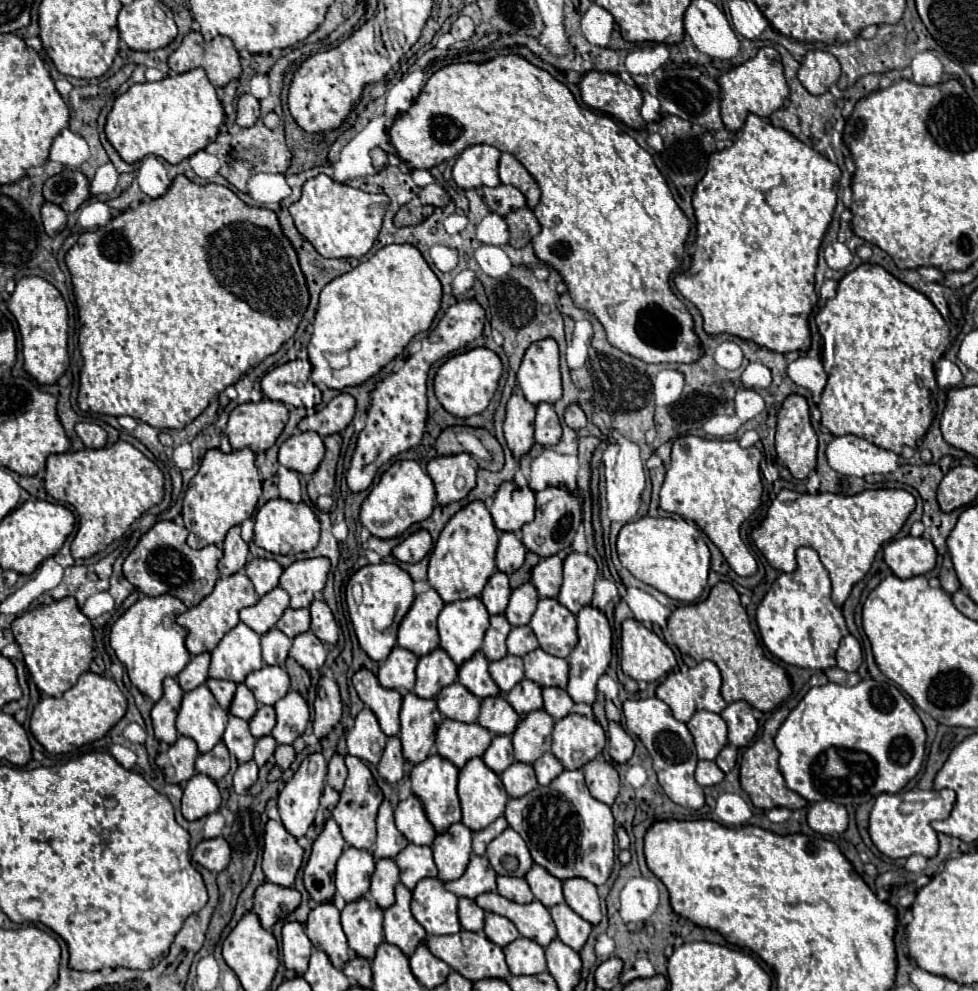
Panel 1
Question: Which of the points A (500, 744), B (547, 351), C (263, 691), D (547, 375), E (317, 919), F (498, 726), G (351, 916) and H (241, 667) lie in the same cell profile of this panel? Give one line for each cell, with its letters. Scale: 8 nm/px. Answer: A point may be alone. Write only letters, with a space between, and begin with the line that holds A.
A
B D
C
E
F
G
H

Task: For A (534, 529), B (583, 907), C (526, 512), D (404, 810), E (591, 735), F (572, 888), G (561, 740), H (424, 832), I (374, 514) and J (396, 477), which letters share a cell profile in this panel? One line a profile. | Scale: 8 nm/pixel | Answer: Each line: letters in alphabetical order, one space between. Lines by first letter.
A
B F
C
D H
E G
I J

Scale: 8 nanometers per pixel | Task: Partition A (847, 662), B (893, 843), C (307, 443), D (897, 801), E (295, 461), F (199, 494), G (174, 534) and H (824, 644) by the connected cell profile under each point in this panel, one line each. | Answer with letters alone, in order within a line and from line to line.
A
B D
C E
F
G
H

